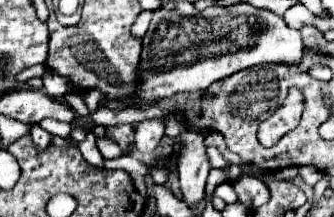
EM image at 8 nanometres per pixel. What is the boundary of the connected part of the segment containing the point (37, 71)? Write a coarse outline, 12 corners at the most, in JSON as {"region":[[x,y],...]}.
{"region":[[39,64],[25,69],[18,75],[18,82],[42,77],[46,67]]}

